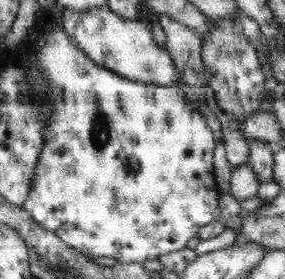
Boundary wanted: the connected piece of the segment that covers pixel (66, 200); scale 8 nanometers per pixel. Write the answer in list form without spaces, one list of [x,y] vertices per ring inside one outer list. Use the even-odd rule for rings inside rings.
[[[56,26],[44,35],[38,35],[30,62],[38,62],[41,65],[39,71],[47,74],[46,85],[52,92],[52,111],[50,111],[50,125],[44,127],[44,147],[35,167],[32,187],[29,196],[23,203],[23,208],[31,213],[31,216],[42,225],[44,229],[53,231],[66,245],[81,251],[88,256],[114,258],[122,263],[140,263],[157,260],[158,256],[186,248],[188,241],[198,237],[200,227],[212,227],[218,221],[221,214],[220,196],[222,192],[216,183],[214,175],[214,133],[206,118],[192,104],[185,99],[178,87],[161,86],[158,84],[144,84],[126,77],[121,77],[106,67],[96,65],[88,54],[74,45],[70,36],[62,26]]]

